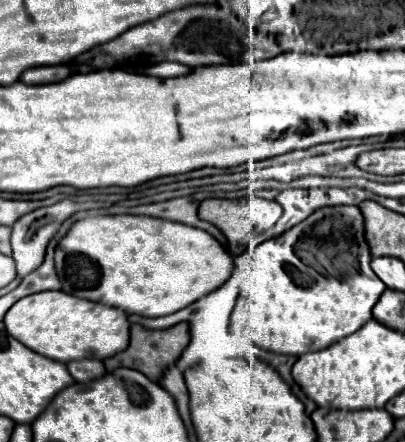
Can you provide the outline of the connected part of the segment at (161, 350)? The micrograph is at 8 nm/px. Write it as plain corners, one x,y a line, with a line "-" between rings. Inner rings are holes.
134,324
130,328
130,346
124,352
104,360
104,366
106,366
108,372
114,372
116,368
134,368
134,370
142,372
144,376
152,378
154,382
158,382
158,380
162,380
164,372
172,364
176,364
176,360
180,358
180,354
188,346
188,342
190,342
188,324
176,324
176,326
166,328
166,330
146,330
138,324

